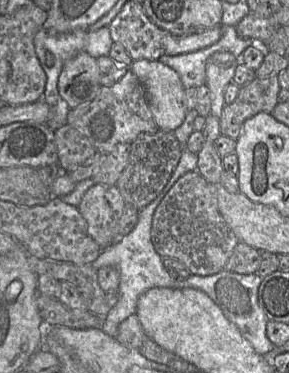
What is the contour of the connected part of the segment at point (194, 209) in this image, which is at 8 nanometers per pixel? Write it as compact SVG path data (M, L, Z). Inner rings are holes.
M196 170L181 176L161 200L153 215L151 237L162 258L177 259L199 276L222 271L239 243L219 211L212 185Z

